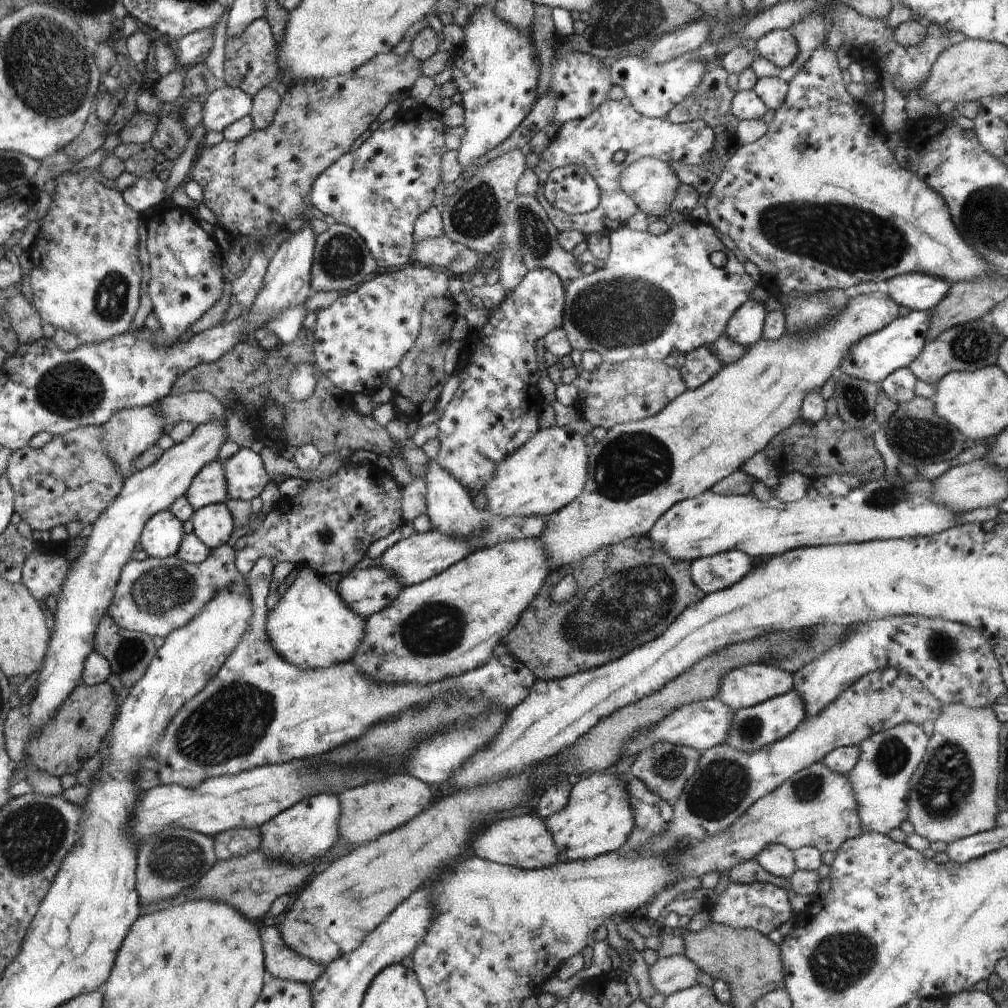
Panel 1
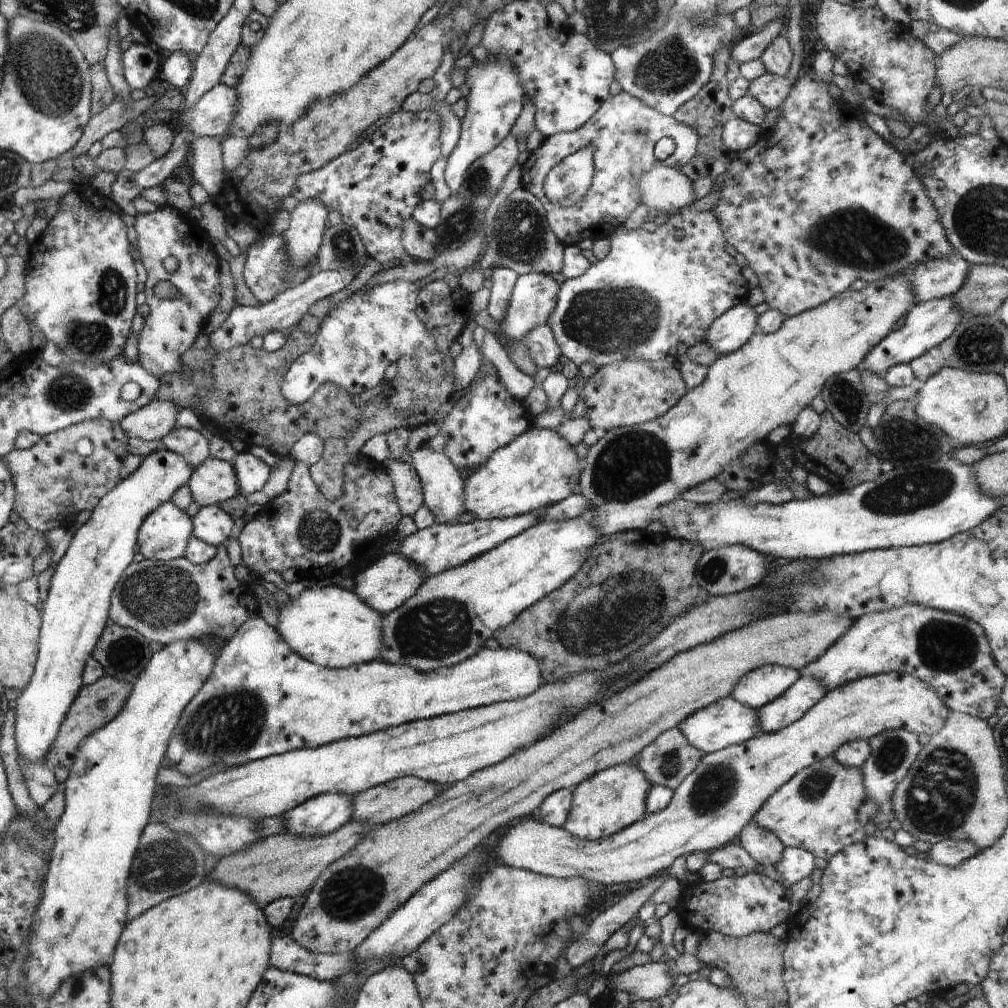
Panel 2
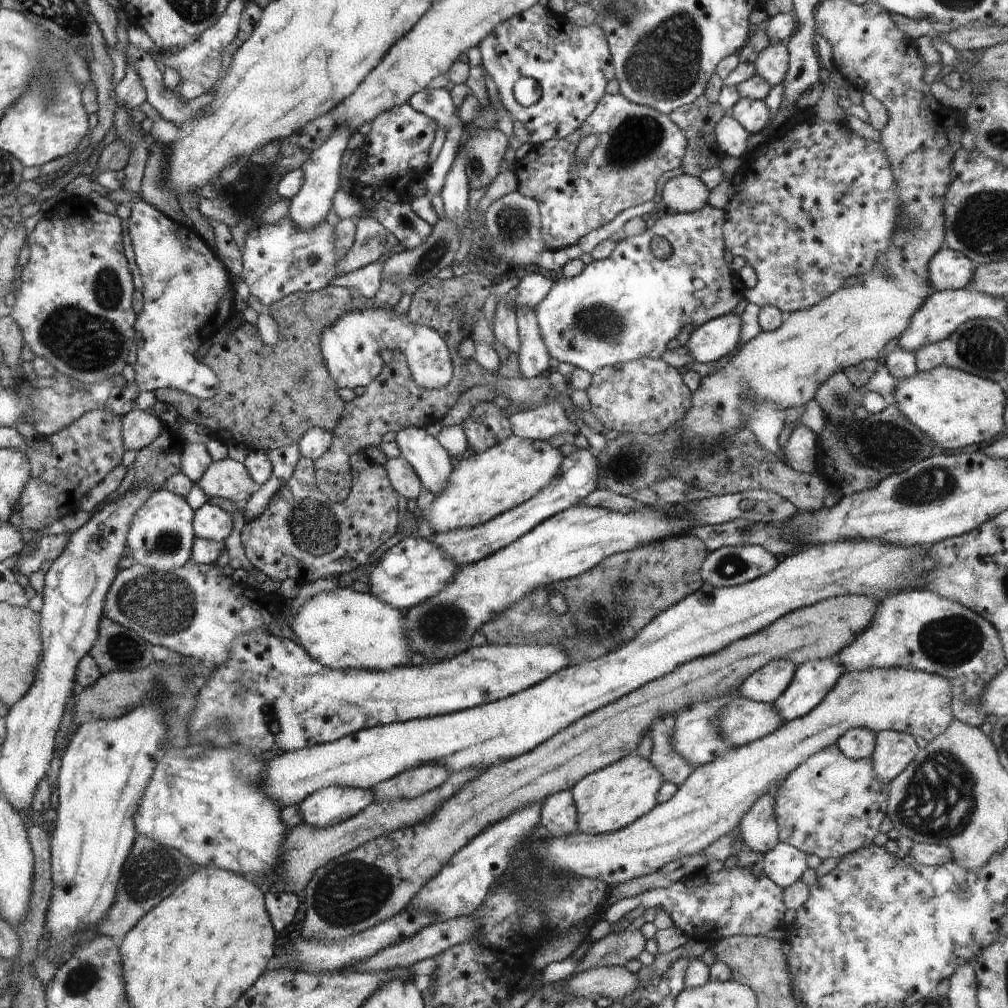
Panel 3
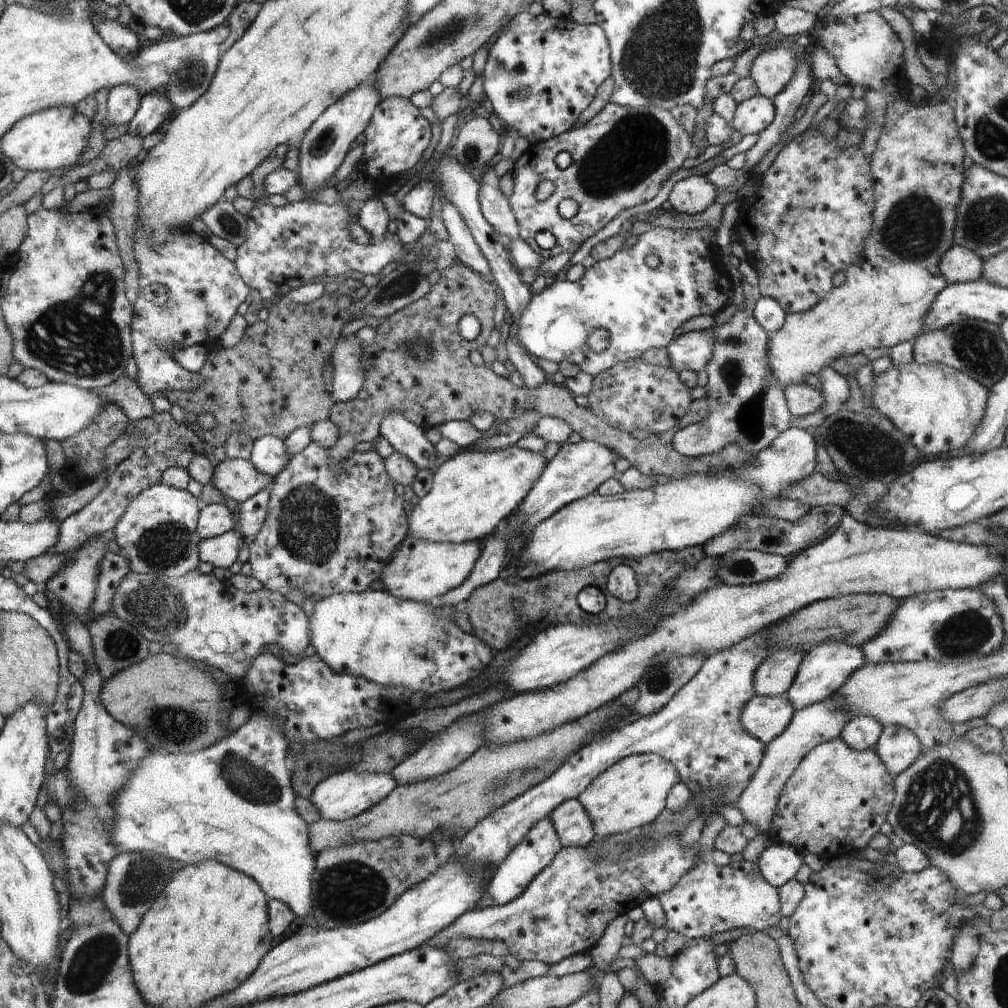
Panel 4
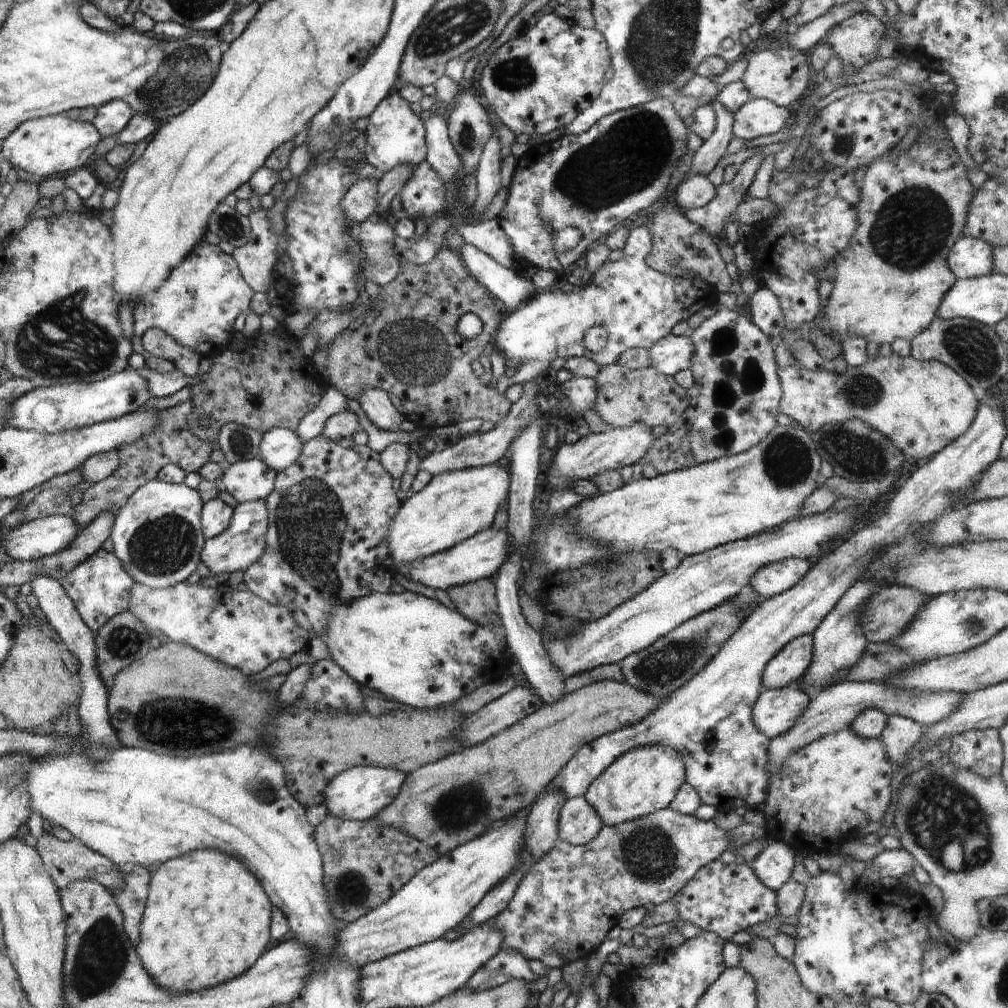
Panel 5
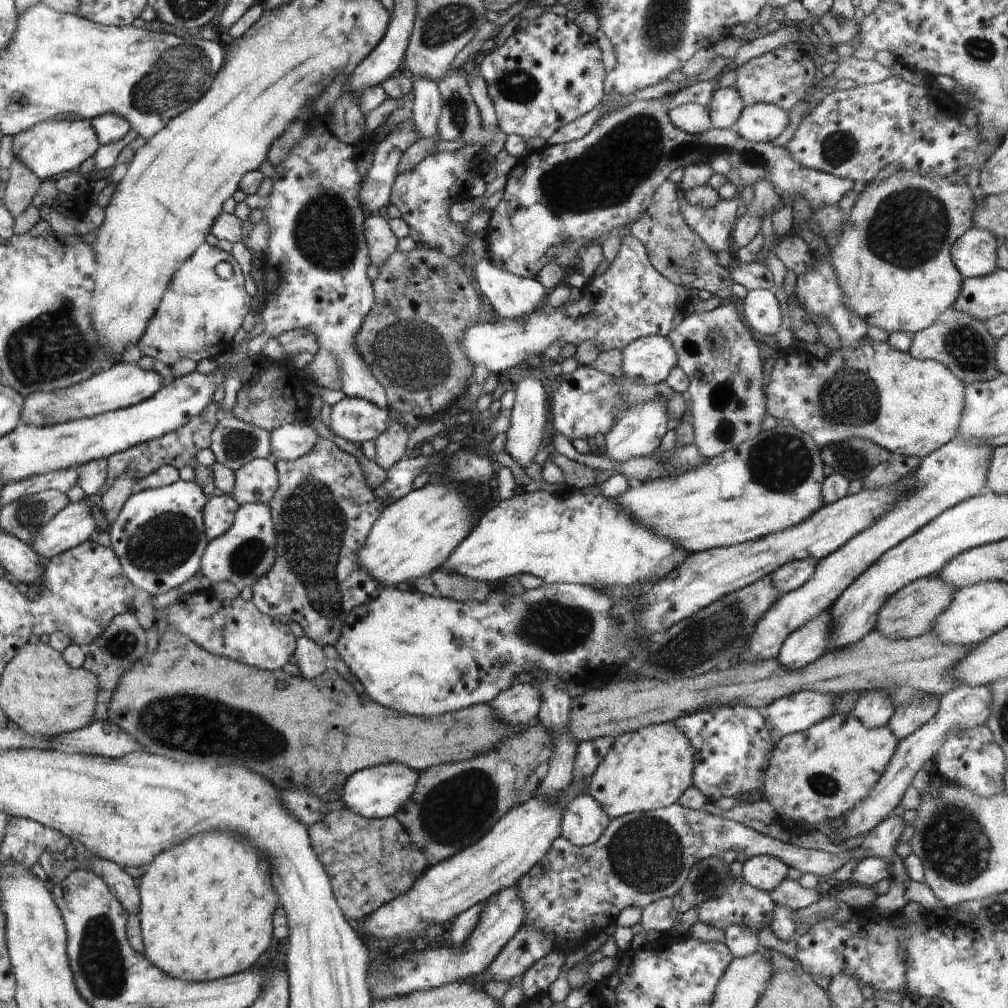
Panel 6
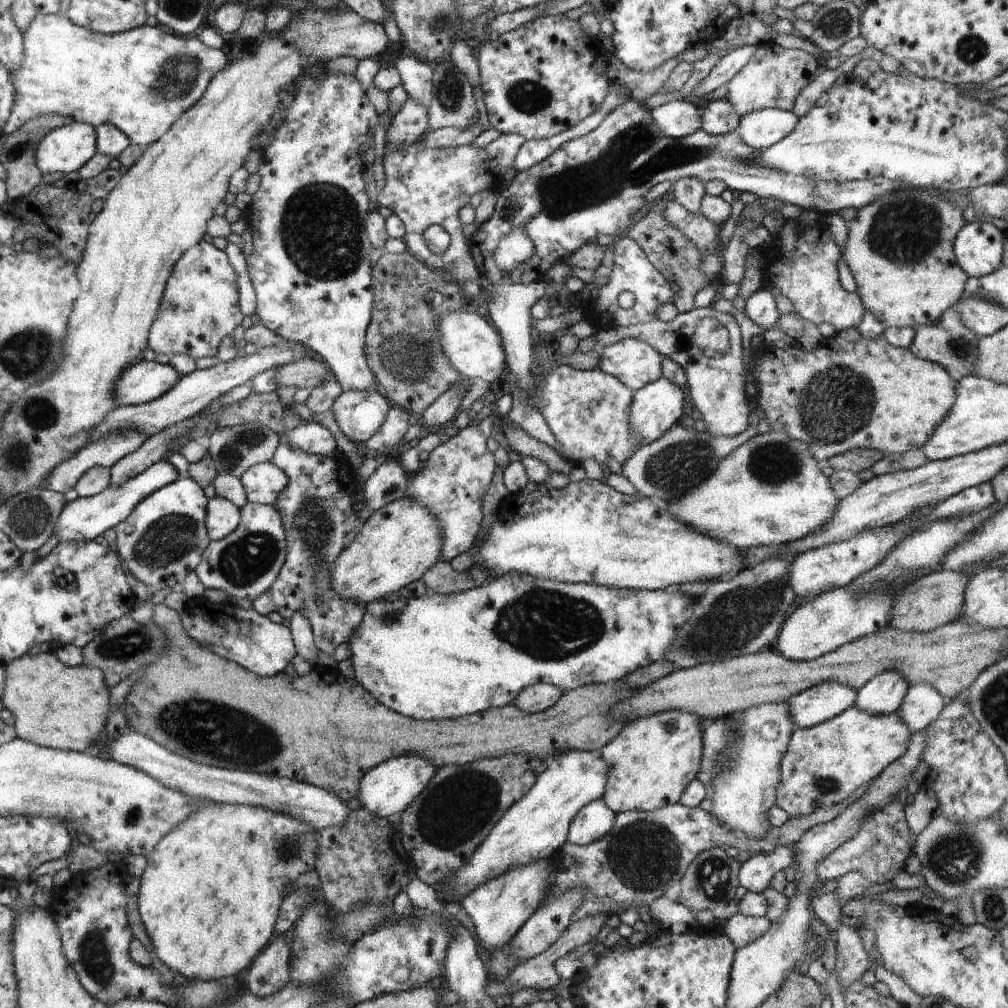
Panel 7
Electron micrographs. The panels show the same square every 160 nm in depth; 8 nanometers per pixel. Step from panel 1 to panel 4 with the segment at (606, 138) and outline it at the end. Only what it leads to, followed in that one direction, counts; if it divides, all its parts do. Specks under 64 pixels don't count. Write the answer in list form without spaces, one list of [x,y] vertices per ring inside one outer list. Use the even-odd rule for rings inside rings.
[[[607,103],[586,124],[563,132],[558,137],[530,144],[527,151],[517,159],[512,171],[514,188],[509,201],[520,227],[520,238],[525,240],[534,252],[541,254],[545,259],[562,252],[572,252],[572,250],[576,252],[580,245],[606,226],[622,210],[652,200],[660,192],[664,182],[680,170],[684,160],[693,155],[693,148],[691,136],[672,116],[671,111],[653,104],[638,108]],[[560,152],[568,152],[572,156],[572,164],[566,169],[556,165],[554,158]],[[543,180],[554,182],[556,187],[549,198],[540,202],[534,197],[534,192]],[[564,198],[572,198],[578,203],[578,213],[572,219],[565,219],[558,213],[558,203]],[[544,230],[551,232],[556,239],[555,247],[552,250],[542,249],[534,239],[538,232],[544,232]]]

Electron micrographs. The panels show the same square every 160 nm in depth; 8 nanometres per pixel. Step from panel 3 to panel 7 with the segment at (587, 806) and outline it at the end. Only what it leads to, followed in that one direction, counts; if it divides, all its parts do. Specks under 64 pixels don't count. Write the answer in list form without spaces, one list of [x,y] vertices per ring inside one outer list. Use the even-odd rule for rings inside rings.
[[[678,710],[664,711],[661,713],[653,714],[649,717],[640,717],[632,722],[624,723],[620,732],[606,745],[601,748],[600,758],[604,761],[604,764],[608,767],[607,770],[607,783],[605,786],[605,793],[601,796],[606,806],[615,813],[621,813],[626,811],[655,811],[659,808],[673,805],[679,802],[681,794],[684,789],[697,778],[697,774],[700,770],[701,758],[702,758],[702,732],[701,732],[702,719],[695,717],[693,714],[688,714]]]

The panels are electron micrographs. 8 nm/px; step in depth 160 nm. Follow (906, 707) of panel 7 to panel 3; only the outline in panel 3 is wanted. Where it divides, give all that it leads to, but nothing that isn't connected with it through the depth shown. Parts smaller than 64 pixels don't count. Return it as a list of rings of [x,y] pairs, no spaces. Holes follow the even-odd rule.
[[[893,730],[876,733],[871,756],[875,777],[889,784],[912,762],[919,749],[910,733]]]

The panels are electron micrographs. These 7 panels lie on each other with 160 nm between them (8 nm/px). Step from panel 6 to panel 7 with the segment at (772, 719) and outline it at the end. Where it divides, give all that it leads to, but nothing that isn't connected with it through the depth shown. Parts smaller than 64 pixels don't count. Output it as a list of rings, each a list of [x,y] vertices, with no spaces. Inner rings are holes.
[[[823,681],[787,700],[789,717],[796,729],[813,727],[854,705],[857,694],[854,687]]]

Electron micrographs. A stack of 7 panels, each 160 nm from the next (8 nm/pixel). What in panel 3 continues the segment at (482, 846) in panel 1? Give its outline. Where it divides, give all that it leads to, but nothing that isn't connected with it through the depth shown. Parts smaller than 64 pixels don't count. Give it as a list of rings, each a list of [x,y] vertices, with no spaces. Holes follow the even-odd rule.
[[[902,667],[871,668],[842,673],[834,688],[822,699],[822,702],[802,718],[782,723],[776,731],[763,736],[747,745],[740,745],[717,756],[712,762],[697,766],[690,776],[678,785],[678,790],[669,801],[657,804],[648,814],[637,821],[613,833],[589,835],[578,831],[567,835],[541,836],[541,841],[531,844],[531,854],[537,864],[552,870],[554,874],[572,877],[596,879],[607,885],[634,880],[646,874],[658,872],[665,864],[680,858],[685,860],[702,853],[715,840],[731,832],[739,825],[742,817],[760,797],[776,789],[781,782],[813,754],[836,745],[843,734],[856,727],[864,727],[874,734],[883,730],[910,733],[914,738],[934,740],[940,736],[953,721],[951,712],[951,688],[948,679],[932,673]]]

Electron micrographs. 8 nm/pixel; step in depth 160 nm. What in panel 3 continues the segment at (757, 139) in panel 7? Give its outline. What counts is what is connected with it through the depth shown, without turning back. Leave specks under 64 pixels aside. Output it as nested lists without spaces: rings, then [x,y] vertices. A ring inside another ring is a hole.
[[[742,97],[733,107],[730,116],[735,118],[750,134],[759,134],[769,123],[770,113],[764,101]]]

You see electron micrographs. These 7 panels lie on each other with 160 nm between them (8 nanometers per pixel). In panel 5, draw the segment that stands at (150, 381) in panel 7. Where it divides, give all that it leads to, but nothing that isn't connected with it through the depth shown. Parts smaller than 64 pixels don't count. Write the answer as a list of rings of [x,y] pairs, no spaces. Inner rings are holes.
[[[132,369],[123,370],[102,381],[64,383],[36,387],[24,393],[6,409],[5,424],[51,435],[83,429],[137,411],[150,398],[147,382]]]

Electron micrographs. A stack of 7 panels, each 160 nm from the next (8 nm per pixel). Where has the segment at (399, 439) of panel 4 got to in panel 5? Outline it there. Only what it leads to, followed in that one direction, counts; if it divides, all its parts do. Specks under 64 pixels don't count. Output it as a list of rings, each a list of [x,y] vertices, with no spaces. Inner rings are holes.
[[[366,389],[357,398],[367,417],[380,429],[385,431],[399,430],[405,421],[387,392],[380,389]]]

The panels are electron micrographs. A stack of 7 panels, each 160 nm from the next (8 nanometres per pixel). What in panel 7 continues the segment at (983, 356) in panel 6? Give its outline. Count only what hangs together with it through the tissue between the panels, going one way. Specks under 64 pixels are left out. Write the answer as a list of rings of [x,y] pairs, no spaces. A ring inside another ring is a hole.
[[[950,307],[940,315],[938,321],[915,328],[915,335],[909,349],[915,357],[943,366],[952,380],[959,381],[975,372],[975,366],[979,362],[979,338],[979,335],[971,332],[961,321],[960,312]]]

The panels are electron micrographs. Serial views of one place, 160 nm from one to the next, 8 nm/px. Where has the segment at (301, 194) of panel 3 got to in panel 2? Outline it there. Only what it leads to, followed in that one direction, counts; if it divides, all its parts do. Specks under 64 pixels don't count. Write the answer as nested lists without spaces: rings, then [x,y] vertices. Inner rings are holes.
[[[316,198],[300,202],[290,213],[290,227],[283,233],[290,258],[288,270],[292,270],[288,272],[289,288],[298,286],[311,276],[310,266],[315,267],[318,262],[328,214],[327,207]]]

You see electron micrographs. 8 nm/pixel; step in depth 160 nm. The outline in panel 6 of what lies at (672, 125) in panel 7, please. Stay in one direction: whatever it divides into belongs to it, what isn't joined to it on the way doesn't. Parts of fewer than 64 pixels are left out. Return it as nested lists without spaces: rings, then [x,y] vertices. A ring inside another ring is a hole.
[[[696,103],[670,107],[668,116],[674,126],[690,134],[702,134],[714,128],[708,108]]]

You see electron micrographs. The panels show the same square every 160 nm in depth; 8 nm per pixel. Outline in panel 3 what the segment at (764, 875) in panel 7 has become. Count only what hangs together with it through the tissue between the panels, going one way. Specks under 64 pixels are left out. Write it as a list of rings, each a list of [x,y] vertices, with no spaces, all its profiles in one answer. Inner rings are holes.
[[[778,843],[772,850],[764,854],[761,860],[764,874],[778,886],[789,887],[798,882],[804,870],[808,868],[806,853],[795,846]]]

